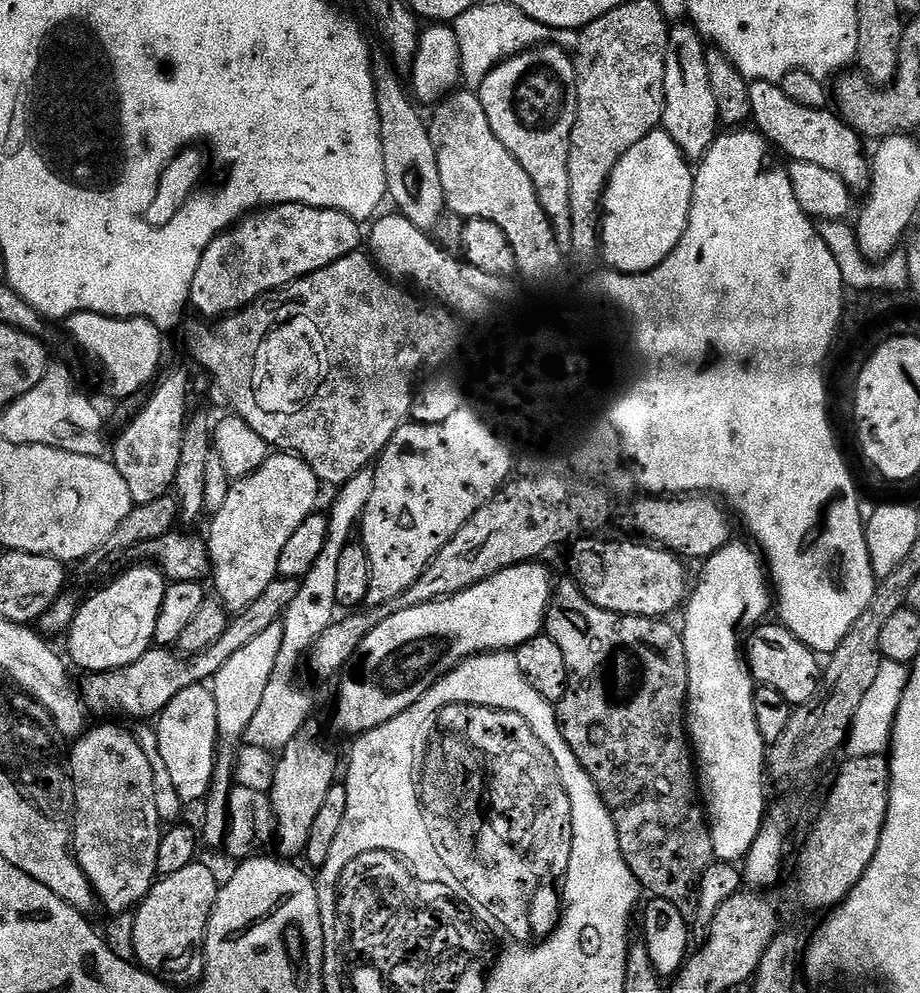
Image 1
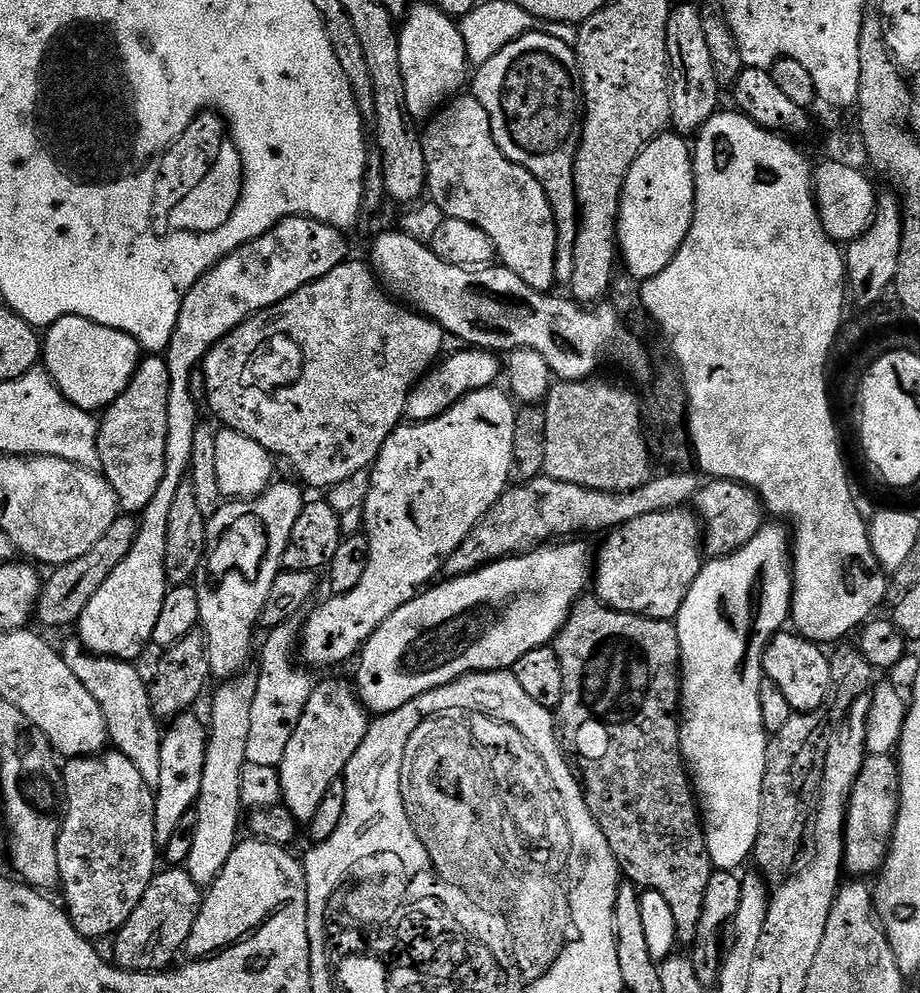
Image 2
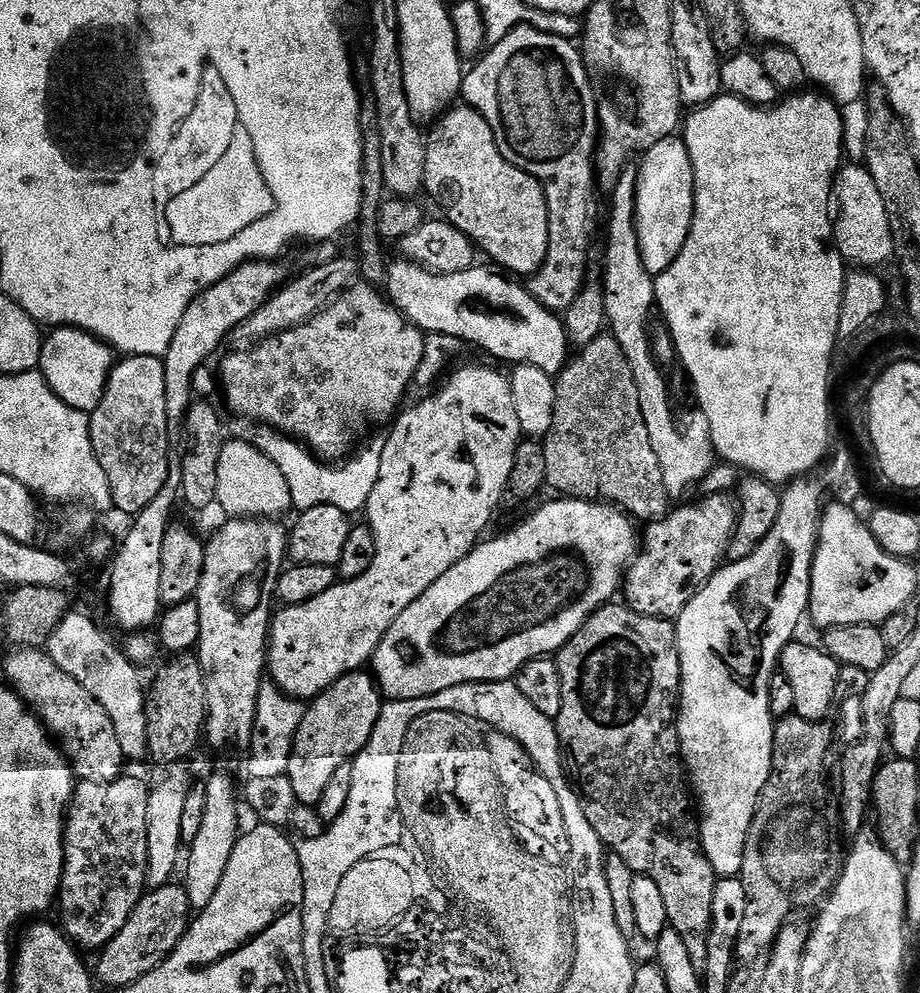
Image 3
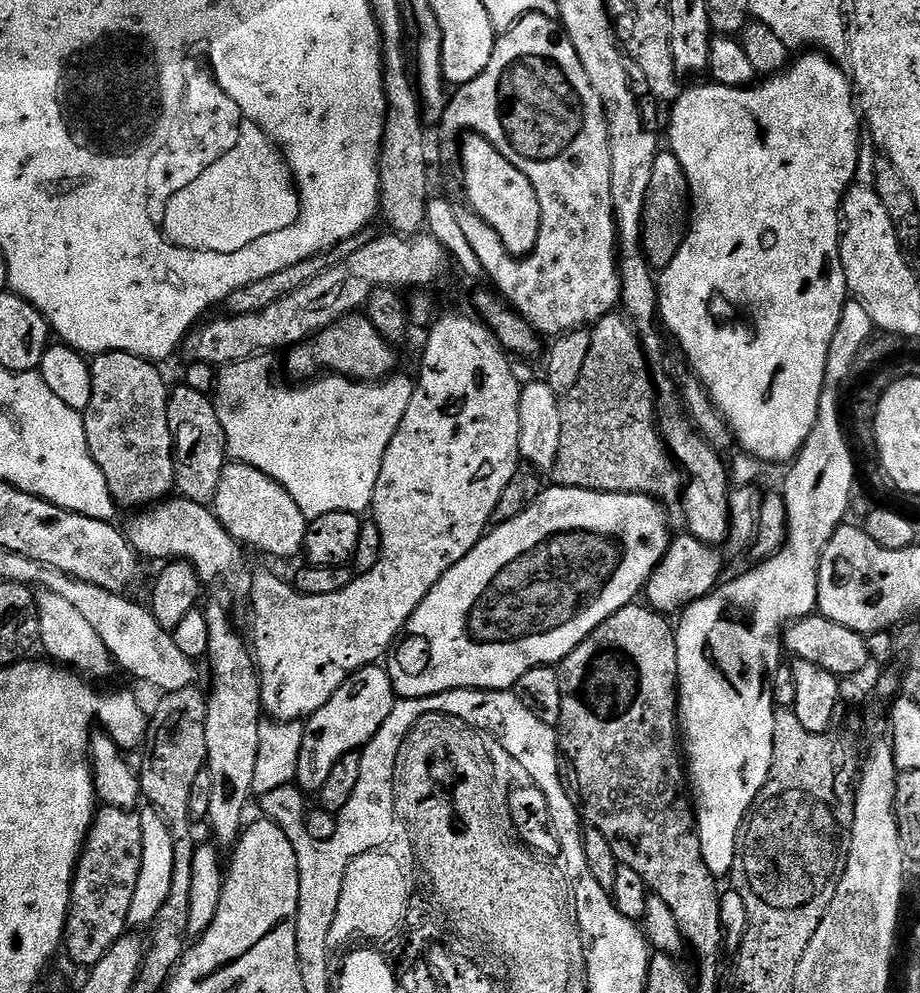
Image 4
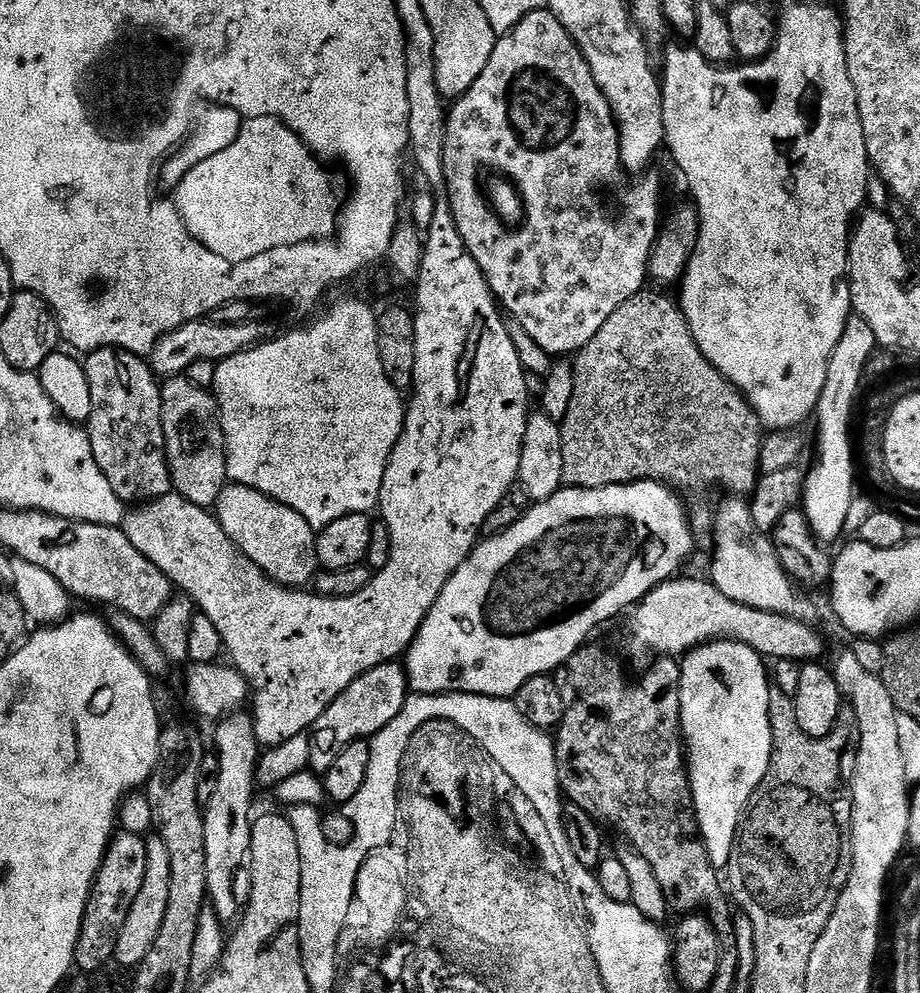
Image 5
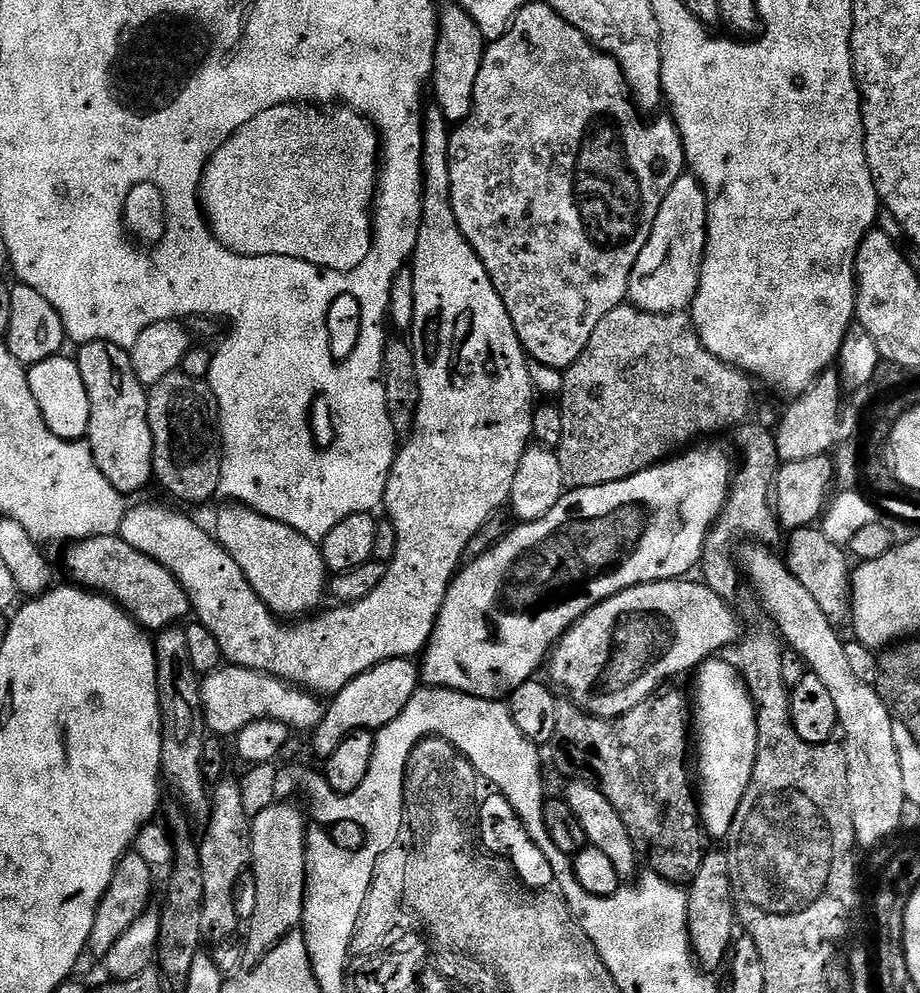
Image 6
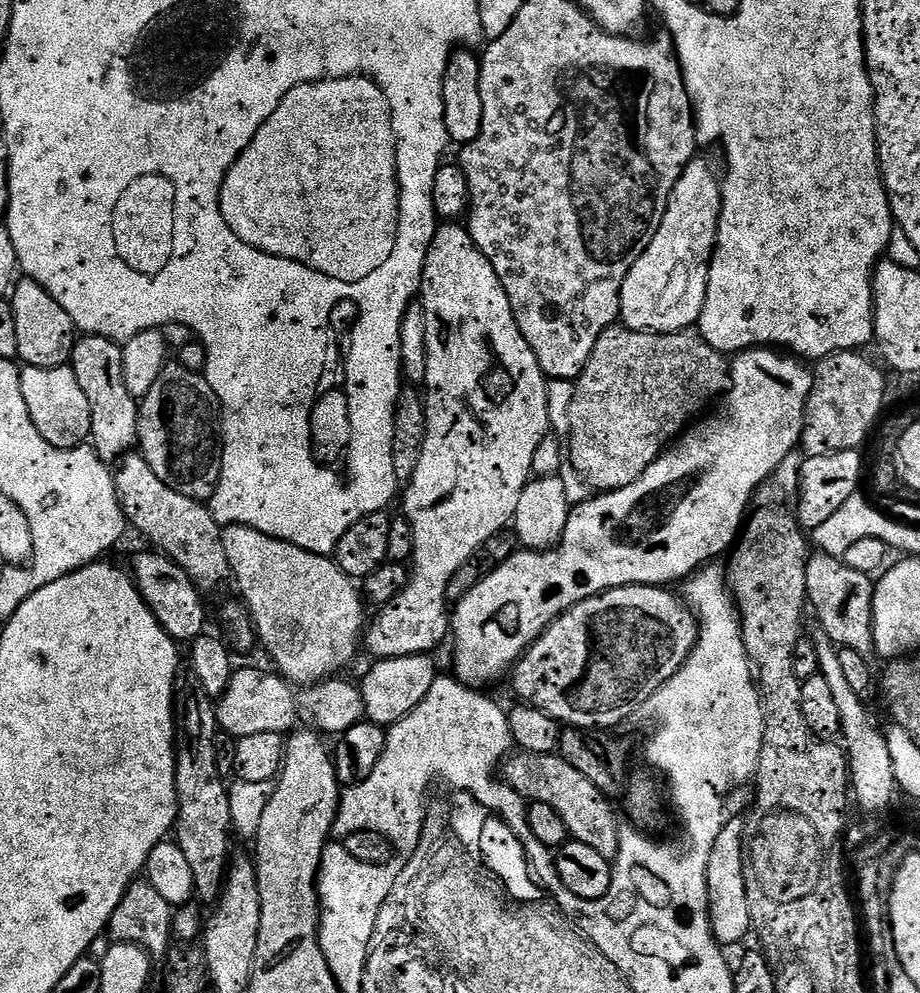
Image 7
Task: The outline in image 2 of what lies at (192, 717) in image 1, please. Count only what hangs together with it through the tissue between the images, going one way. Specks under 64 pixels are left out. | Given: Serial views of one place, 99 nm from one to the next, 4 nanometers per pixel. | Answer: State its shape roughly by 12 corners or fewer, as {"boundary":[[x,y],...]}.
{"boundary":[[177,716],[161,742],[156,842],[196,806],[208,728]]}

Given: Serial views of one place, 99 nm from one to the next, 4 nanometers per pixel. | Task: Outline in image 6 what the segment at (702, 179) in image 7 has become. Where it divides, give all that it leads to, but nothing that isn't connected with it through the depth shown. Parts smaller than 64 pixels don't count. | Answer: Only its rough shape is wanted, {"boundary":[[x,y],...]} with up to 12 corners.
{"boundary":[[685,174],[662,198],[628,283],[632,307],[691,309],[708,199]]}

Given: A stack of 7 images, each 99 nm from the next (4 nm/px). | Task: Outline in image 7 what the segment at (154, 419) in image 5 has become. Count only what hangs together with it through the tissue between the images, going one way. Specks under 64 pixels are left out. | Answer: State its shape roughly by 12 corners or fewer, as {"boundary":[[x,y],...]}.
{"boundary":[[84,334],[70,361],[90,398],[90,447],[105,462],[138,444],[123,347]]}

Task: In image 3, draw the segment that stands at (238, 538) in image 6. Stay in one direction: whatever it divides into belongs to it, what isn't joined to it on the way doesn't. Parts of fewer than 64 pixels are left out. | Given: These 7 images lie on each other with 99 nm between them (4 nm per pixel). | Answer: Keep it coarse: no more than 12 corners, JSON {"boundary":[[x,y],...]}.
{"boundary":[[229,439],[216,504],[228,518],[293,511],[282,470],[255,443]]}

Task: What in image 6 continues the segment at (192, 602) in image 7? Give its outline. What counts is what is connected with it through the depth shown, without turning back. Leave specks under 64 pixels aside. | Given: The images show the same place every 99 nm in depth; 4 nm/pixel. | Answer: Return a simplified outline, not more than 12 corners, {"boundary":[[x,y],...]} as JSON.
{"boundary":[[119,536],[77,540],[77,585],[159,634],[187,621],[186,590]]}

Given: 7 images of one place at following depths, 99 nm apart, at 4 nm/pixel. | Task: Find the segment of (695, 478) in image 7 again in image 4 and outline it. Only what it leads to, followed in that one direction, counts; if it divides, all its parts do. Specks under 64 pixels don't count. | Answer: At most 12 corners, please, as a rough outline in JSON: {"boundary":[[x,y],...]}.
{"boundary":[[545,487],[414,610],[397,697],[515,689],[645,591],[650,496]]}

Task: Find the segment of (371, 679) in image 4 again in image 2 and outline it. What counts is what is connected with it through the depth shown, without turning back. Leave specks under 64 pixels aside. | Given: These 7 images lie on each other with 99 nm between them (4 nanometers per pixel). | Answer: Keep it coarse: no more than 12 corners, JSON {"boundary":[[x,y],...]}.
{"boundary":[[351,679],[319,681],[279,766],[283,807],[312,823],[362,746]]}

